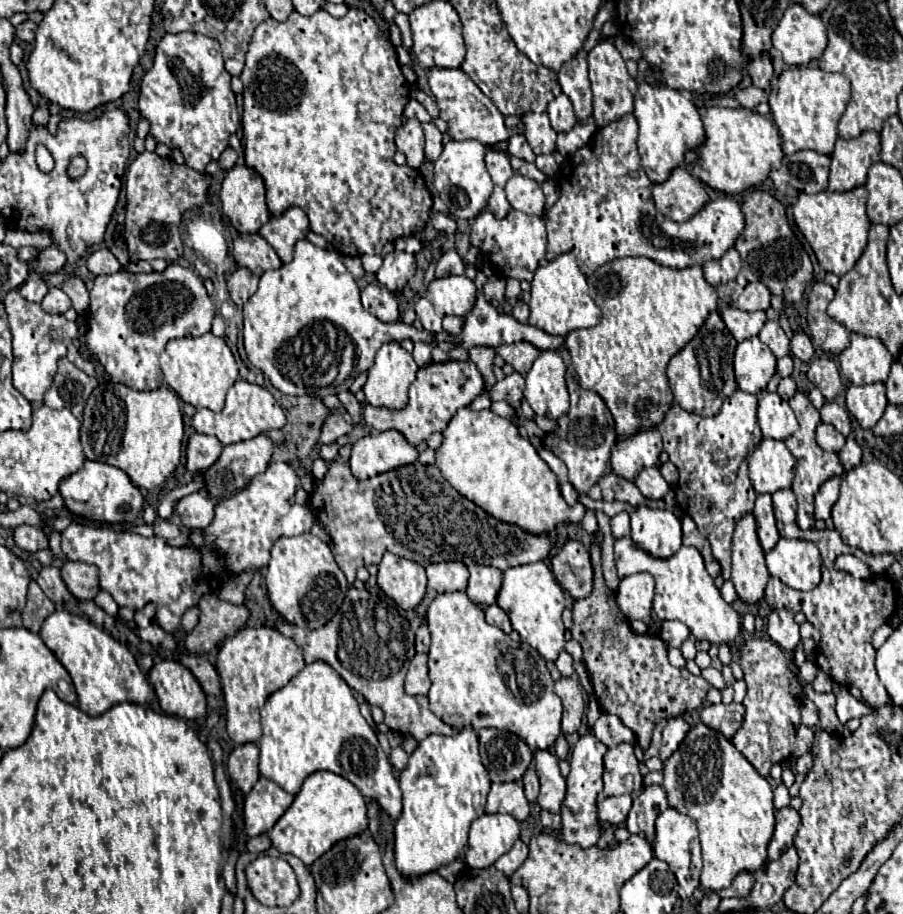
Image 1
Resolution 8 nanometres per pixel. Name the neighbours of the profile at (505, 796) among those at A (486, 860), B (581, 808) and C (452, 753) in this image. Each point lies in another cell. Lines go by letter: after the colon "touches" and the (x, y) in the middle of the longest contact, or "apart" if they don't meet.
A: touches (504, 813)
B: apart
C: touches (486, 797)

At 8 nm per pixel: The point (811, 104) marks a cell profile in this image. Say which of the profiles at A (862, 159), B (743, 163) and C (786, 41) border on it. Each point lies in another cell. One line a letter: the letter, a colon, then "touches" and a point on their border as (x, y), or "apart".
A: touches (834, 146)
B: touches (779, 133)
C: touches (799, 64)

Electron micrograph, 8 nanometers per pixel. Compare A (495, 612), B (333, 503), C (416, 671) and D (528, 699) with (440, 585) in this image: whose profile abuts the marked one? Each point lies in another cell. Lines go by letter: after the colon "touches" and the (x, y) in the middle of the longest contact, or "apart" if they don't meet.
A: apart
B: touches (448, 561)
C: apart
D: touches (450, 591)

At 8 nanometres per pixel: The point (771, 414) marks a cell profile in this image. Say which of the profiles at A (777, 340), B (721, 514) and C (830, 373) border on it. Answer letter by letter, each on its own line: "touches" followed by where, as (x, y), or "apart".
A: apart
B: touches (756, 416)
C: apart

